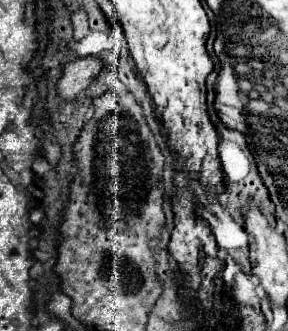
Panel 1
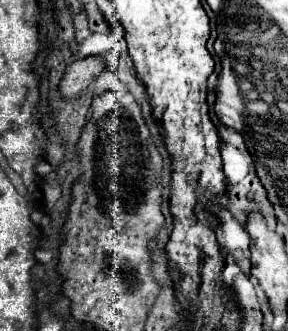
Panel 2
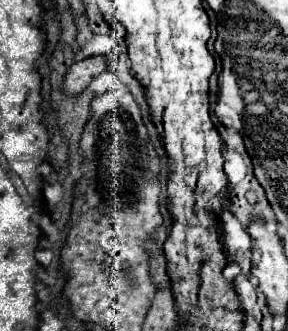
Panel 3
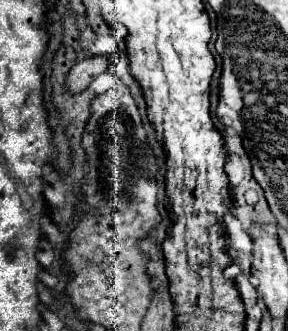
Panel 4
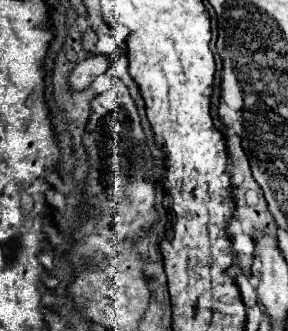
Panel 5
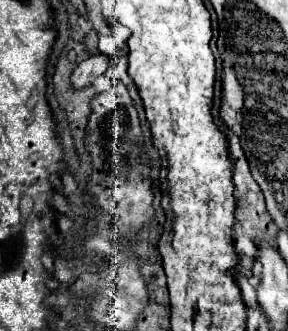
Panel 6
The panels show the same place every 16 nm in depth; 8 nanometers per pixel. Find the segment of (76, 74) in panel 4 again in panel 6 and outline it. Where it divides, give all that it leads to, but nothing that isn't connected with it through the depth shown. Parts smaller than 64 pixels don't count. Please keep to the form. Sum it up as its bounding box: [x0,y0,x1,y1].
[72,54,112,88]

